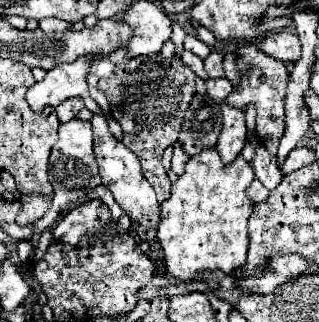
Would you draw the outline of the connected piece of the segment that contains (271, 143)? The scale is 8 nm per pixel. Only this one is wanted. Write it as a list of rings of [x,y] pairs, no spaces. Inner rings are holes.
[[[254,45],[241,47],[236,53],[236,61],[241,74],[241,84],[239,90],[231,91],[231,95],[227,97],[227,103],[243,109],[247,105],[255,105],[257,111],[257,137],[263,141],[263,145],[271,151],[277,153],[277,145],[281,139],[281,133],[285,129],[285,113],[283,113],[283,105],[285,105],[285,87],[287,87],[287,69],[281,61],[269,55],[265,55],[261,49]]]

